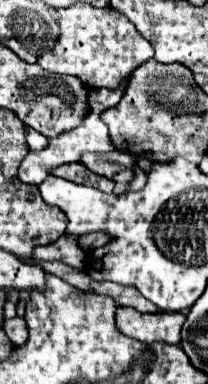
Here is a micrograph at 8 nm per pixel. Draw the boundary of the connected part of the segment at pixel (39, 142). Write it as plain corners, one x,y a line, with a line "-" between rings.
28,130
28,146
30,146
30,152
44,150
46,144
48,144
48,140
46,140
40,132
32,132
32,130

